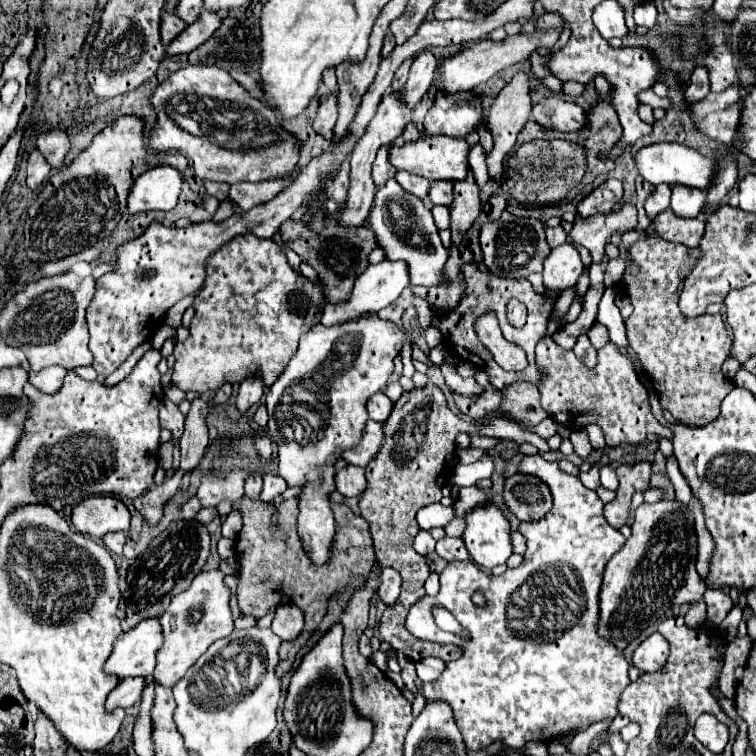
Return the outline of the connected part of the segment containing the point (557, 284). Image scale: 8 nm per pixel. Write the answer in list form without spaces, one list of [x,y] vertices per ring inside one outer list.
[[[563,243],[551,251],[543,263],[543,283],[549,291],[565,291],[573,287],[583,273],[579,251],[571,243]]]

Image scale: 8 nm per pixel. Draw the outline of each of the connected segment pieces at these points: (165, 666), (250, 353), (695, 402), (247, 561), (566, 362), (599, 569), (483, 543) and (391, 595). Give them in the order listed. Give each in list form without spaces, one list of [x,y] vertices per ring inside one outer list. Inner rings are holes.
[[[221,569],[201,571],[189,589],[175,595],[165,613],[161,615],[165,643],[157,651],[157,667],[155,667],[155,681],[173,687],[179,679],[185,677],[187,669],[195,665],[195,661],[209,649],[211,643],[217,639],[229,637],[233,633],[233,613],[229,607],[231,589],[225,585],[225,573]]]
[[[253,233],[237,235],[207,261],[203,291],[193,301],[195,317],[191,321],[191,333],[183,343],[177,343],[173,351],[177,359],[171,377],[173,383],[183,391],[207,393],[209,389],[217,391],[225,381],[243,383],[247,377],[259,377],[265,387],[271,387],[283,375],[287,363],[297,351],[299,337],[321,321],[323,305],[325,285],[315,285],[297,273],[271,239],[259,239]]]
[[[649,227],[647,237],[631,245],[631,255],[639,265],[639,273],[623,279],[625,293],[633,303],[633,313],[625,321],[629,345],[637,353],[643,371],[651,377],[661,407],[685,425],[707,425],[719,417],[719,405],[735,385],[721,373],[731,345],[721,315],[699,315],[691,319],[677,307],[685,273],[693,267],[697,249],[685,249],[685,245],[665,241]]]
[[[247,497],[239,499],[233,503],[233,509],[241,511],[243,515],[243,529],[235,541],[235,551],[239,557],[239,565],[241,565],[241,581],[237,587],[237,599],[239,599],[239,607],[243,611],[243,615],[253,615],[253,617],[263,617],[269,609],[281,605],[281,603],[297,603],[297,607],[305,613],[305,629],[303,633],[295,639],[295,641],[285,641],[281,645],[281,661],[277,667],[277,675],[283,677],[287,671],[291,671],[291,665],[295,661],[295,655],[301,651],[301,647],[307,645],[307,641],[311,639],[311,635],[315,633],[315,629],[319,627],[319,623],[323,621],[325,613],[327,613],[327,601],[341,589],[349,587],[355,581],[365,581],[369,571],[373,569],[375,563],[375,551],[373,551],[373,539],[369,533],[369,525],[365,523],[365,519],[357,517],[347,505],[339,505],[333,503],[333,511],[335,511],[335,521],[339,523],[337,527],[337,537],[335,537],[335,545],[333,545],[333,553],[331,553],[331,561],[321,565],[321,567],[313,567],[305,549],[301,547],[301,541],[297,537],[297,499],[287,499],[281,501],[277,507],[273,507],[271,503],[255,503],[249,501]],[[279,511],[279,527],[275,533],[269,531],[269,523],[271,523],[271,515]]]
[[[543,337],[537,343],[537,365],[545,371],[545,379],[539,385],[541,405],[555,423],[573,431],[595,423],[603,429],[607,445],[641,443],[649,433],[663,437],[665,427],[651,411],[647,389],[639,381],[631,359],[615,343],[609,341],[601,347],[597,367],[587,369],[573,351],[565,351],[551,337]]]
[[[525,455],[523,461],[521,461],[521,465],[519,465],[519,471],[541,477],[541,481],[545,481],[545,483],[549,485],[551,493],[553,493],[553,509],[551,509],[541,521],[537,521],[537,523],[521,523],[521,525],[519,525],[519,531],[523,533],[523,537],[527,537],[527,553],[525,553],[523,563],[521,563],[517,569],[507,569],[503,575],[493,577],[493,575],[487,575],[487,573],[483,573],[481,569],[477,569],[471,561],[453,561],[453,563],[449,563],[449,565],[445,567],[445,571],[439,575],[439,579],[441,579],[441,589],[439,589],[439,593],[433,595],[433,597],[431,597],[431,595],[421,597],[421,599],[411,607],[411,611],[409,611],[409,615],[407,615],[409,631],[411,631],[413,635],[419,635],[421,640],[440,644],[453,643],[459,645],[459,647],[463,647],[463,657],[461,657],[459,661],[449,661],[449,663],[445,665],[445,671],[441,673],[441,677],[439,677],[437,681],[425,683],[425,685],[423,685],[423,695],[425,695],[425,699],[429,699],[429,701],[439,699],[439,701],[443,701],[443,703],[447,703],[447,705],[451,707],[453,717],[455,717],[455,723],[457,723],[457,727],[459,727],[459,731],[461,731],[461,737],[463,737],[467,749],[473,749],[473,751],[483,749],[483,747],[487,747],[489,743],[493,743],[493,741],[497,741],[497,739],[501,739],[501,741],[503,741],[507,747],[511,747],[511,749],[521,749],[521,747],[525,745],[525,741],[531,741],[531,739],[549,741],[549,739],[555,739],[555,737],[557,737],[559,733],[563,733],[563,731],[577,729],[577,727],[579,727],[579,729],[587,729],[591,723],[613,719],[613,717],[617,715],[619,697],[621,697],[621,693],[625,691],[625,685],[631,683],[629,677],[627,677],[629,663],[625,661],[623,653],[617,651],[613,643],[597,637],[597,629],[595,629],[595,627],[597,627],[597,601],[599,601],[597,595],[599,595],[599,587],[601,587],[601,581],[603,581],[603,569],[605,569],[607,561],[609,561],[619,549],[623,549],[625,537],[607,523],[607,519],[605,519],[605,515],[603,515],[603,503],[601,503],[601,499],[597,497],[597,493],[591,491],[591,489],[587,489],[577,475],[569,475],[569,473],[561,471],[555,461],[545,461],[541,455]],[[475,591],[483,591],[485,601],[487,601],[483,607],[479,607],[479,605],[475,605],[475,603],[471,601],[471,597],[475,595]],[[433,605],[443,605],[443,607],[447,607],[447,609],[455,615],[455,619],[461,623],[461,627],[469,633],[469,639],[461,639],[461,635],[453,635],[453,633],[443,633],[443,631],[435,625],[435,621],[433,621],[433,617],[431,617],[431,607],[433,607]]]
[[[491,499],[471,509],[465,515],[465,523],[463,541],[475,565],[493,569],[513,555],[511,525],[503,515],[503,509]]]
[[[383,569],[381,577],[379,577],[379,589],[377,589],[379,599],[387,607],[391,607],[399,599],[399,589],[401,589],[401,575],[395,569],[393,571],[391,569]]]

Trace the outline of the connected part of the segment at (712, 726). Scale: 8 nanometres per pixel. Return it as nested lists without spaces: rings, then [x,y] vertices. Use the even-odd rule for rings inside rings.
[[[703,713],[695,723],[695,737],[713,753],[721,753],[729,741],[729,729],[715,715]]]

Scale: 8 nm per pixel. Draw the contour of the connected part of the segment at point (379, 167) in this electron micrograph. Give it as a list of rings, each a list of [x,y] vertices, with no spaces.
[[[383,145],[373,163],[373,183],[377,185],[377,189],[383,187],[397,173],[397,169],[393,169],[393,165],[389,163],[389,155],[391,155],[391,145]]]

